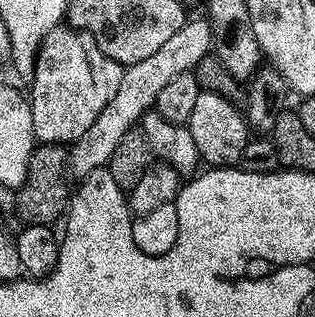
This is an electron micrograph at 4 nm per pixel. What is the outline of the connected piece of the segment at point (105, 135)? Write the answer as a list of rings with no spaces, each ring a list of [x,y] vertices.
[[[204,17],[194,20],[187,20],[171,40],[166,40],[162,46],[152,54],[147,56],[147,60],[139,60],[139,64],[124,67],[119,88],[115,91],[115,96],[107,100],[107,108],[99,112],[95,124],[83,132],[79,140],[72,143],[69,150],[70,173],[77,178],[85,177],[91,172],[108,167],[111,160],[111,152],[119,145],[119,140],[127,136],[127,132],[134,129],[140,123],[141,117],[154,109],[157,105],[159,92],[163,92],[163,87],[175,76],[196,71],[199,60],[210,57],[213,49],[213,27],[209,25]]]

